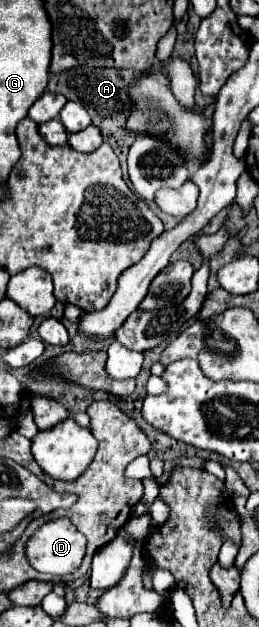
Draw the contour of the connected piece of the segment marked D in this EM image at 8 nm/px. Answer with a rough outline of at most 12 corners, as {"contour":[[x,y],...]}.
{"contour":[[66,517],[42,523],[26,543],[40,573],[74,573],[86,537]]}

